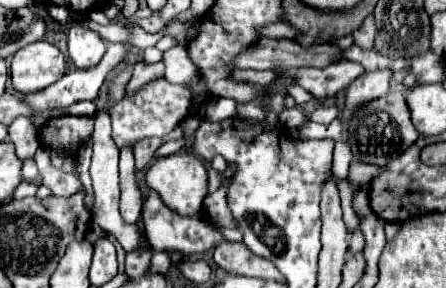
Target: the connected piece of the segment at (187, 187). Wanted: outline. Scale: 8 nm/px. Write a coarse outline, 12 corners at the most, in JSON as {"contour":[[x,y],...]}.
{"contour":[[195,153],[155,159],[147,187],[179,215],[201,211],[207,169]]}

